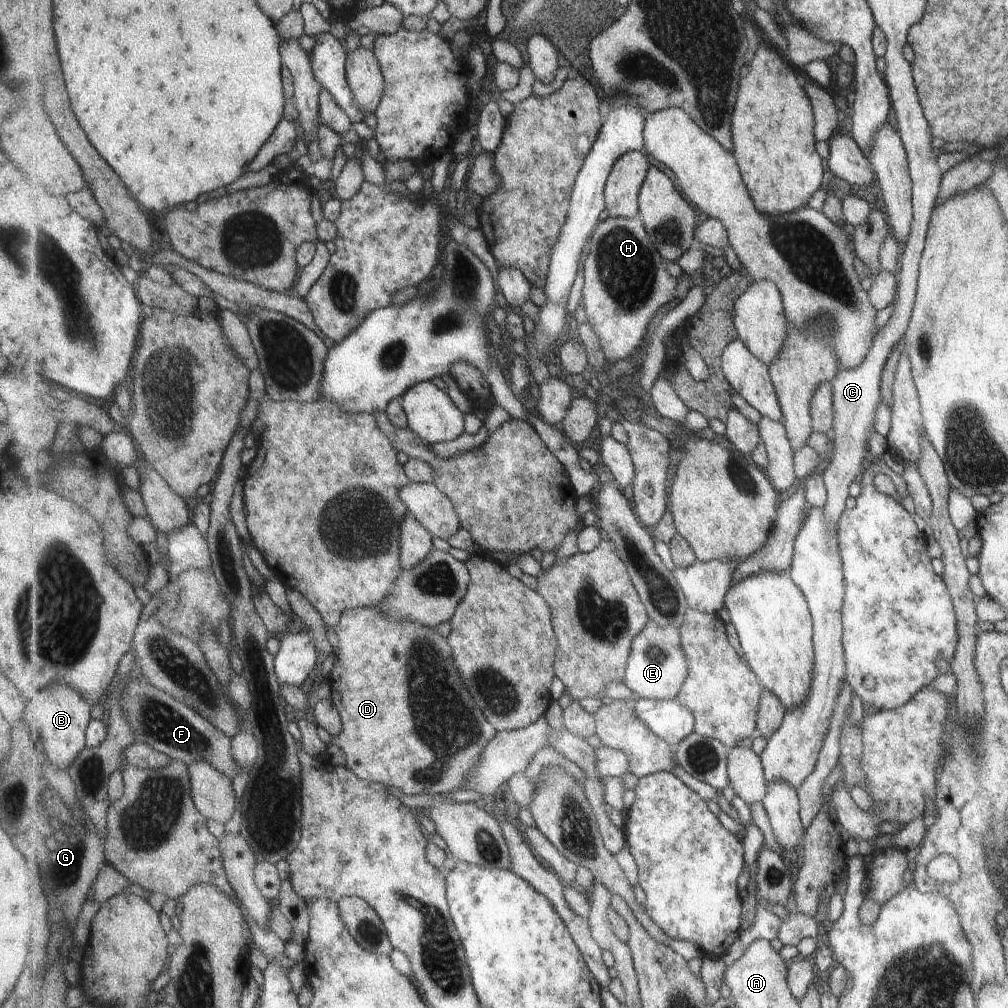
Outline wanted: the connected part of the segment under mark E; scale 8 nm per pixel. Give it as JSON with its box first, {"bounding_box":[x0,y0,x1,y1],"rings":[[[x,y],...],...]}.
{"bounding_box":[624,620,689,699],"rings":[[[650,620],[646,630],[635,638],[627,664],[624,682],[637,695],[646,699],[676,699],[689,678],[689,662],[683,648],[681,630],[677,626],[663,628]]]}

